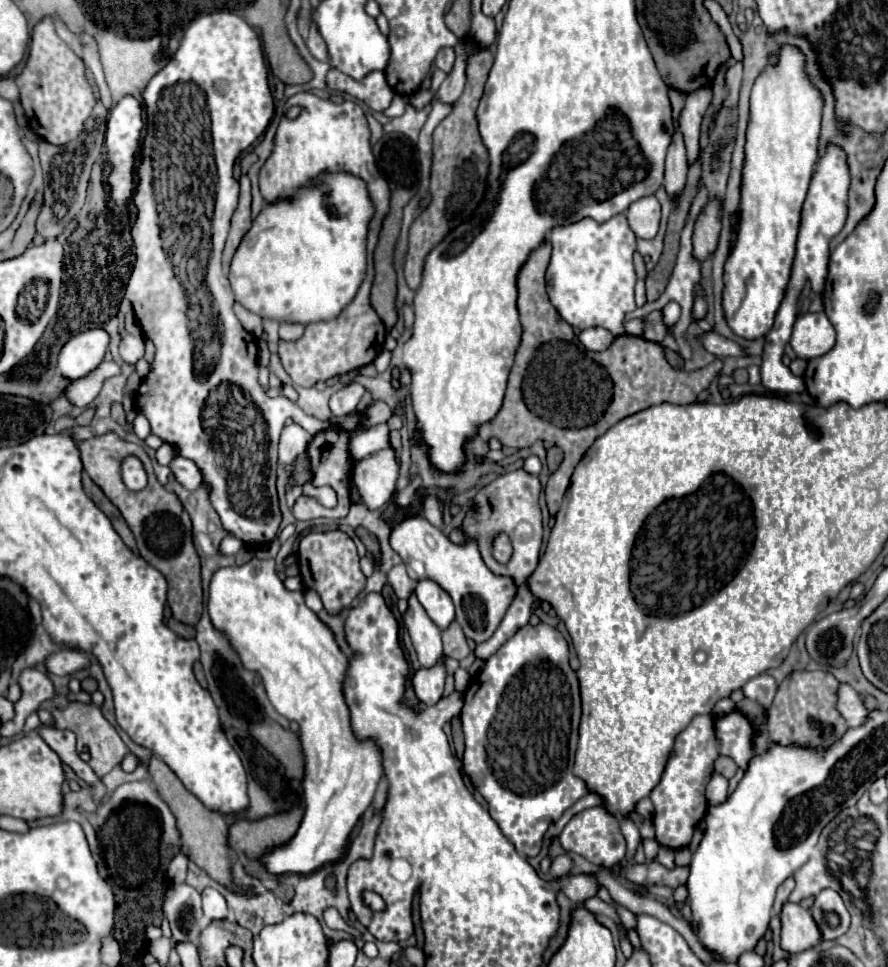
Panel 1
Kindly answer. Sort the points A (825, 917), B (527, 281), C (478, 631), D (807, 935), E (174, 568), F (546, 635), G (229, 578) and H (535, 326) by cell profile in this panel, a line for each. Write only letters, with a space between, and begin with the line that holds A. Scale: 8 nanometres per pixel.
A
B H
C
D
E
F
G

